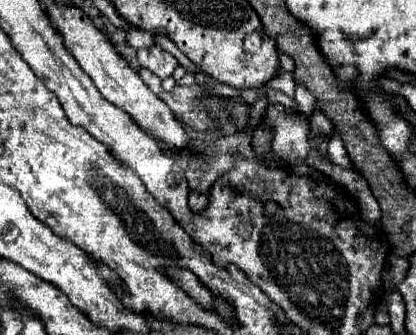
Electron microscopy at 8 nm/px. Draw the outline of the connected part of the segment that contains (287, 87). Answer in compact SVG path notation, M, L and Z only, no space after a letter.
M285 72L276 76L267 83L267 86L272 89L280 90L289 97L294 98L295 82L293 72Z

